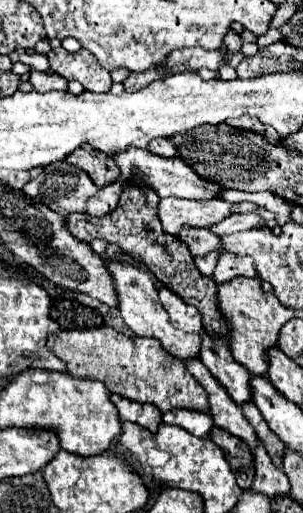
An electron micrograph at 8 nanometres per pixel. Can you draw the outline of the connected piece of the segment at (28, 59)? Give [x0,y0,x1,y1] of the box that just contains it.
[21,54,49,72]

